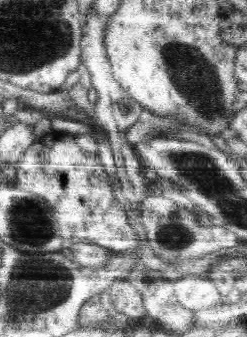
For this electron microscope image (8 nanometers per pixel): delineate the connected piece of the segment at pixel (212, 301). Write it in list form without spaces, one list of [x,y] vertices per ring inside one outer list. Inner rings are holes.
[[[186,273],[174,277],[173,284],[178,303],[190,311],[198,312],[218,305],[215,281],[210,277],[202,279],[197,273]]]

